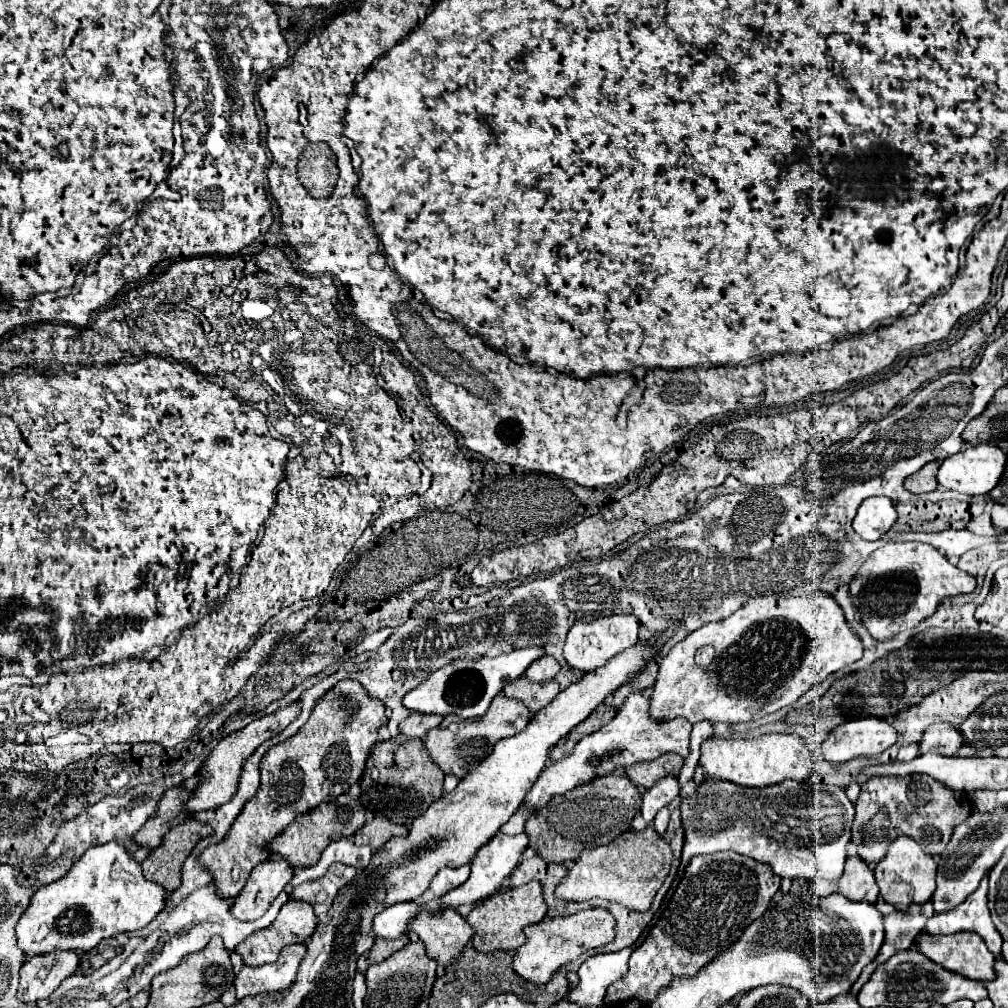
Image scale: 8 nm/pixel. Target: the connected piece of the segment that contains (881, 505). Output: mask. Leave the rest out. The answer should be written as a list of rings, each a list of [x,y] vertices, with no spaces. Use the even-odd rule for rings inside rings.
[[[870,497],[860,505],[852,527],[862,539],[876,541],[890,531],[896,517],[896,509],[888,497]]]

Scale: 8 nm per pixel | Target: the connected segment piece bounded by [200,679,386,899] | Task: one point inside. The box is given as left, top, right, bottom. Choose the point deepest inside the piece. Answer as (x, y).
(328, 755)

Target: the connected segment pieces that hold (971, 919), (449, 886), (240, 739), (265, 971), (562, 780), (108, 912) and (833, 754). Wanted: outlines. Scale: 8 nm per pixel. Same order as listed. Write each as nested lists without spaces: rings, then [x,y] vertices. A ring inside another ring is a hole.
[[[984,879],[980,887],[972,895],[968,895],[964,903],[960,903],[952,911],[938,913],[936,917],[932,917],[932,921],[928,921],[928,925],[924,927],[924,933],[950,935],[958,931],[974,931],[986,941],[994,957],[1000,957],[1002,937],[992,925],[988,905],[986,905],[986,891],[988,891],[988,879]]]
[[[464,865],[464,867],[456,867],[456,869],[442,869],[430,883],[430,891],[436,895],[436,897],[442,897],[444,893],[452,891],[454,887],[462,885],[470,875],[470,865]]]
[[[292,703],[288,707],[280,707],[276,713],[272,715],[266,715],[258,721],[252,721],[250,725],[246,725],[244,729],[236,731],[236,733],[230,733],[228,737],[224,737],[216,747],[214,751],[210,753],[210,757],[204,761],[202,769],[198,771],[202,781],[200,785],[196,787],[196,793],[192,795],[192,801],[188,801],[188,809],[192,809],[194,813],[196,811],[204,811],[204,809],[216,809],[224,803],[228,803],[234,793],[238,791],[238,783],[240,783],[240,775],[242,775],[242,767],[246,763],[246,759],[256,751],[256,747],[260,747],[264,741],[276,737],[280,731],[284,731],[298,715],[300,715],[300,703]]]
[[[288,945],[282,949],[278,961],[262,967],[242,967],[234,987],[238,999],[246,995],[256,995],[262,991],[280,991],[288,989],[296,979],[300,961],[304,957],[304,945]]]
[[[636,691],[626,699],[626,703],[618,709],[616,717],[608,725],[604,725],[596,733],[580,739],[568,757],[550,763],[540,773],[538,781],[532,785],[532,789],[524,797],[522,805],[528,811],[538,811],[544,805],[548,805],[548,801],[554,795],[566,795],[574,787],[590,783],[596,777],[604,777],[604,775],[612,773],[614,769],[628,767],[634,763],[652,761],[652,759],[656,759],[664,753],[670,753],[670,751],[680,755],[680,757],[688,757],[688,753],[690,753],[690,749],[688,749],[690,729],[692,729],[692,725],[684,719],[674,719],[668,723],[654,723],[652,717],[648,715],[648,697],[640,691]]]
[[[110,841],[106,845],[88,849],[88,853],[84,853],[84,857],[76,861],[76,865],[64,875],[64,879],[44,885],[34,893],[32,905],[16,925],[18,945],[26,955],[42,955],[56,949],[76,949],[84,953],[94,949],[102,939],[146,927],[166,907],[166,901],[168,891],[156,883],[146,881],[140,863],[128,853],[128,849],[118,841]]]
[[[880,717],[848,721],[830,731],[822,743],[822,755],[828,763],[842,765],[856,757],[872,757],[886,751],[898,739],[892,723]]]

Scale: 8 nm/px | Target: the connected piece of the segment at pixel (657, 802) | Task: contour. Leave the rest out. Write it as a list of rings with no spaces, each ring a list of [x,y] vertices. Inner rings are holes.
[[[666,777],[664,781],[658,781],[652,789],[648,789],[642,795],[642,817],[650,825],[656,817],[656,813],[668,805],[674,797],[678,797],[678,779],[676,777]]]

